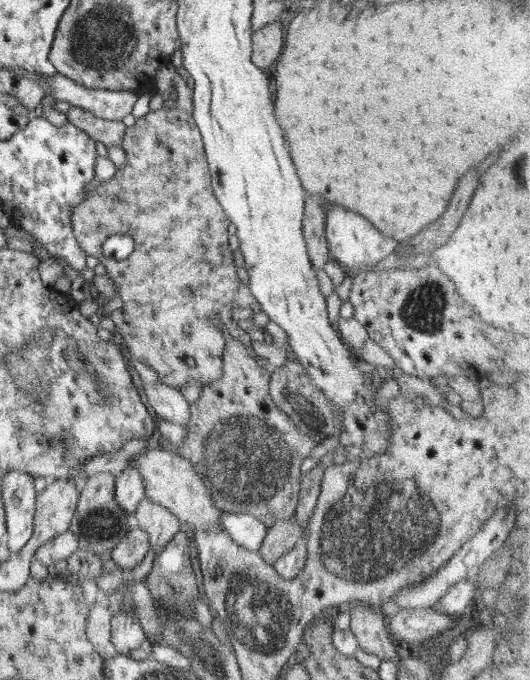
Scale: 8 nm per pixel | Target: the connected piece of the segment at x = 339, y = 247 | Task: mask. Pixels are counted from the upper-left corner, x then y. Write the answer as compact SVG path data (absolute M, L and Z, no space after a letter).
M342 206L330 208L325 223L325 238L330 258L336 260L345 270L377 265L396 250L398 243L377 230L368 219L354 212L346 212Z

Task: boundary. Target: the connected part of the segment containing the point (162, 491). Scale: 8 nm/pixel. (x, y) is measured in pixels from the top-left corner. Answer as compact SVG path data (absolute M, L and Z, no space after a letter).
M168 446L161 448L147 448L146 452L134 456L129 468L138 468L144 480L145 497L150 502L156 502L172 511L182 523L187 524L191 530L206 529L210 527L222 528L220 515L226 510L219 508L219 498L207 486L203 476L200 476L190 460L176 454Z

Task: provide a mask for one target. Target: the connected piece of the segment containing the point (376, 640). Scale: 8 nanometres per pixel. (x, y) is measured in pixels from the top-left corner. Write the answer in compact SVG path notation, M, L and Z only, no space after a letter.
M353 603L349 613L351 614L349 628L358 641L358 648L366 654L378 656L381 661L400 660L395 643L387 630L386 616L377 606Z

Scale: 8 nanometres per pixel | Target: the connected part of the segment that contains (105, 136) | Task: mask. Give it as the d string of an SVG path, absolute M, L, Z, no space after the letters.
M71 107L67 112L67 122L100 140L106 147L122 144L127 126L120 121L108 121L94 116L84 108Z

